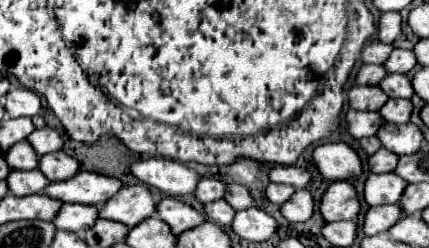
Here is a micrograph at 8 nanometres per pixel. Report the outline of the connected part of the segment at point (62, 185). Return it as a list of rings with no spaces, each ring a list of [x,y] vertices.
[[[79,170],[77,176],[61,182],[49,182],[43,190],[45,196],[57,198],[61,202],[73,202],[73,204],[89,204],[89,206],[101,206],[105,200],[117,194],[123,184],[119,180],[113,180],[109,176],[99,176],[97,172],[85,172]]]

